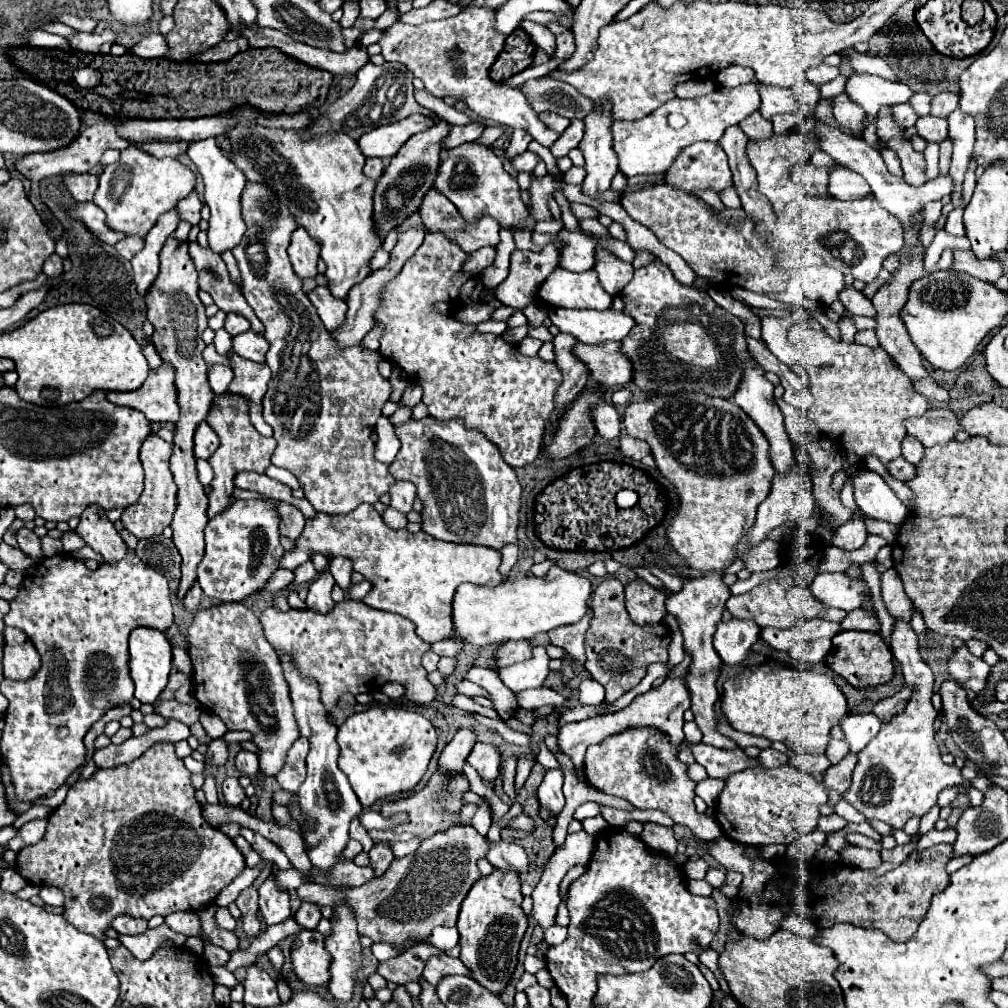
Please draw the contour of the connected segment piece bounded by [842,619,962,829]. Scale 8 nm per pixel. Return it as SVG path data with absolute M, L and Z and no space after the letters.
M894 619L890 649L902 667L906 683L912 685L912 697L904 711L882 723L880 733L858 755L858 763L852 773L852 785L842 799L864 813L866 819L880 819L902 829L910 817L922 817L932 805L936 805L936 797L944 787L960 785L962 775L960 769L942 761L940 749L934 741L934 719L938 715L930 703L934 673L920 657L920 641L910 627L910 621Z

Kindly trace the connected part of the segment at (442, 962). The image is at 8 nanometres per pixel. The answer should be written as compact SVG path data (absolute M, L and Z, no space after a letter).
M434 955L434 957L430 957L426 961L426 967L424 967L422 977L432 987L436 987L438 981L442 977L448 977L448 975L470 975L470 969L460 959L454 959L450 955Z

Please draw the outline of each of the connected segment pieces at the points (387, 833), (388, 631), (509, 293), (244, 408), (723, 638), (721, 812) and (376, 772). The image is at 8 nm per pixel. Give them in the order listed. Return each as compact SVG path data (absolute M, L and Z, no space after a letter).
M432 775L432 779L430 779L430 783L428 783L426 789L414 793L412 797L406 797L406 799L394 801L394 803L382 803L382 805L380 805L380 813L382 813L384 817L390 817L390 815L394 815L394 813L408 813L408 815L410 815L410 823L408 823L408 825L389 830L371 830L368 833L374 841L376 841L376 839L386 839L386 841L396 841L396 839L400 839L400 841L404 841L404 839L410 839L410 837L428 839L428 837L432 837L436 831L448 829L448 827L454 823L452 815L458 813L460 807L464 805L462 793L468 791L468 789L470 789L470 785L468 785L468 779L466 779L466 777L458 777L456 781L448 781L448 783L446 783L446 781L440 781L440 777L434 777L434 775Z
M340 601L334 605L330 613L316 613L312 609L290 609L286 613L276 611L274 607L268 607L260 615L260 623L264 629L264 637L268 643L278 651L292 657L296 669L300 671L302 679L308 679L320 687L320 703L332 711L338 705L338 699L344 693L374 693L380 691L386 683L400 683L404 687L404 697L414 703L430 703L434 701L436 687L426 679L426 671L422 669L422 655L430 651L430 643L422 641L416 635L416 625L412 621L388 613L388 611L376 611L368 607L362 601Z
M546 245L540 253L514 251L510 255L510 275L494 287L496 299L512 309L524 311L534 303L544 279L558 267L558 249Z
M222 393L214 395L210 413L206 417L208 425L216 431L220 437L220 447L214 451L214 455L208 459L208 463L214 469L214 481L212 481L212 493L208 495L208 515L220 513L224 505L228 505L228 497L232 495L234 487L234 477L242 471L254 471L254 473L264 473L270 465L270 457L276 449L276 439L274 437L262 437L250 423L248 415L248 399L242 395L232 395L232 393Z
M730 619L728 623L718 625L718 631L714 635L714 649L718 651L724 665L740 665L748 653L750 647L758 641L760 627L752 621L742 619Z
M784 765L780 769L744 769L740 773L734 773L732 777L726 777L726 789L722 791L716 807L716 821L720 823L724 835L732 841L738 841L742 845L750 847L762 847L768 843L784 843L790 845L792 841L812 833L816 829L820 811L818 807L824 805L828 799L828 793L822 783L818 783L812 775L800 773L798 769L792 769L792 765Z
M372 707L350 715L338 727L336 741L340 745L340 771L348 777L362 807L372 807L376 801L412 791L418 785L436 749L436 729L418 713Z

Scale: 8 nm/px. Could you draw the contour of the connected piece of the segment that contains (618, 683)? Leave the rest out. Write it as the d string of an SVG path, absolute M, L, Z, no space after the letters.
M612 577L596 587L591 608L594 617L590 629L586 631L586 641L584 641L586 669L596 681L600 681L606 687L606 701L616 701L628 689L640 683L650 663L668 661L668 635L672 639L672 633L668 633L664 625L648 625L646 629L634 625L624 605L624 585Z

